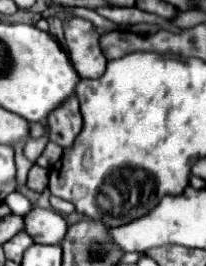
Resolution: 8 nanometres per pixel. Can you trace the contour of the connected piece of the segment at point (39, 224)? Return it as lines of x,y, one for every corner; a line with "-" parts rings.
33,208
25,216
25,232
37,244
61,244
67,232
67,224
61,214
55,214
55,210

